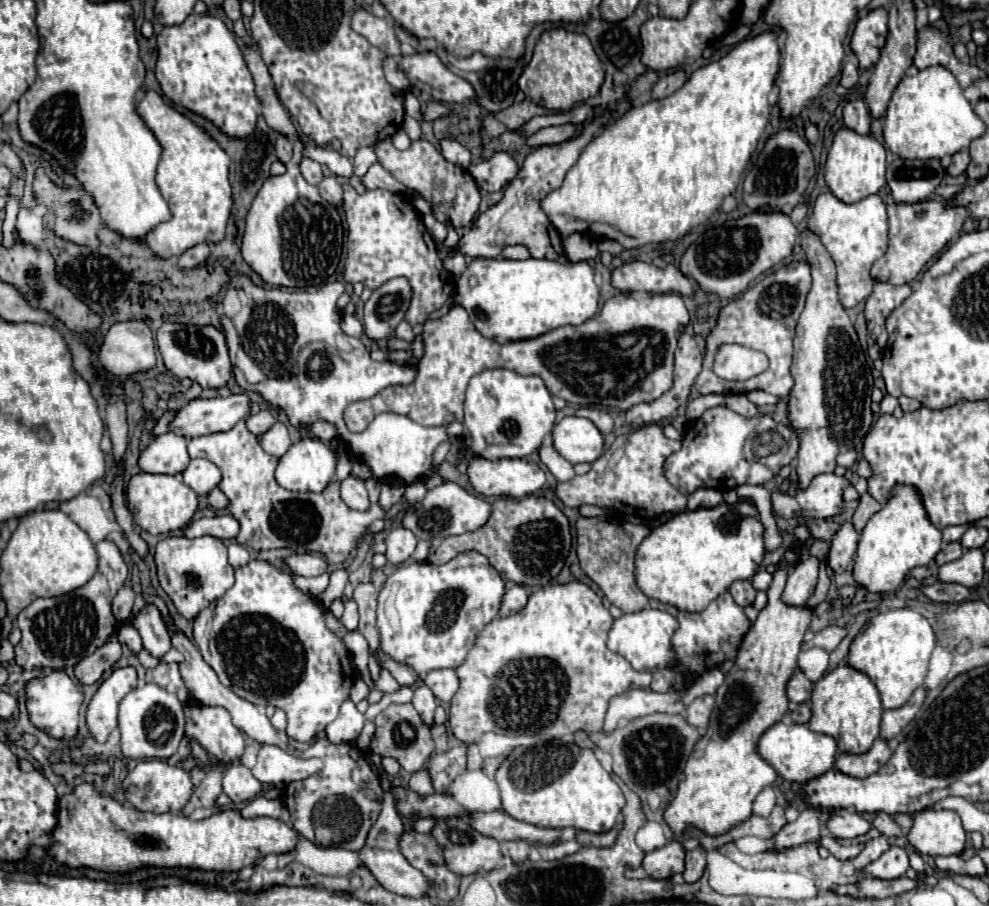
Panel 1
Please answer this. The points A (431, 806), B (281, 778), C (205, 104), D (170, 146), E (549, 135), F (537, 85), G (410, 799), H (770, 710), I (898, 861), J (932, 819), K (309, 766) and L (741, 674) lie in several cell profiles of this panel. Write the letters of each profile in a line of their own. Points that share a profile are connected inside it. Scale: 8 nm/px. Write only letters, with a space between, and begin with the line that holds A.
A G
B K
C
D
E
F
H L
I
J

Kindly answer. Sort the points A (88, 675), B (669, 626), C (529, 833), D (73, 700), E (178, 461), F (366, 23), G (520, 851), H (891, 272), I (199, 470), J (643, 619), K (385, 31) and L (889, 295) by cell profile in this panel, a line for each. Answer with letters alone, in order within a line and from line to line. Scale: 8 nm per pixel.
A
B J
C
D
E
F K
G
H
I
L

